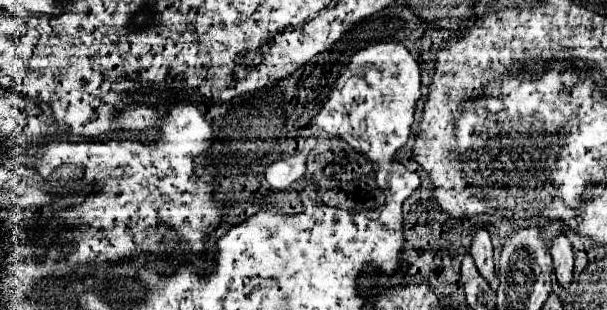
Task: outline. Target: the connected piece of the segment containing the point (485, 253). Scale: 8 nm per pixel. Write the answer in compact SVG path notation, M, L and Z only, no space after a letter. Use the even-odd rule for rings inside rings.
M479 226L473 234L473 242L471 242L471 256L477 264L477 270L487 278L489 286L493 290L497 290L499 282L495 278L495 264L493 264L493 246L491 246L491 236L487 232L487 228Z

